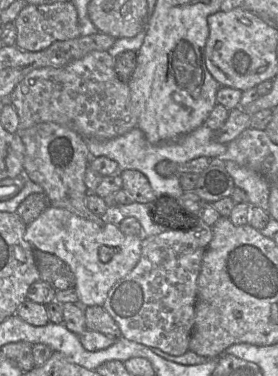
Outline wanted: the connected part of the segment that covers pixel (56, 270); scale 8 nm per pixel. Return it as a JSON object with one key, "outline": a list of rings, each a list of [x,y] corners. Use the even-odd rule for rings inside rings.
{"outline":[[[32,247],[32,255],[40,281],[50,284],[56,291],[74,288],[74,275],[61,259],[35,247]]]}

